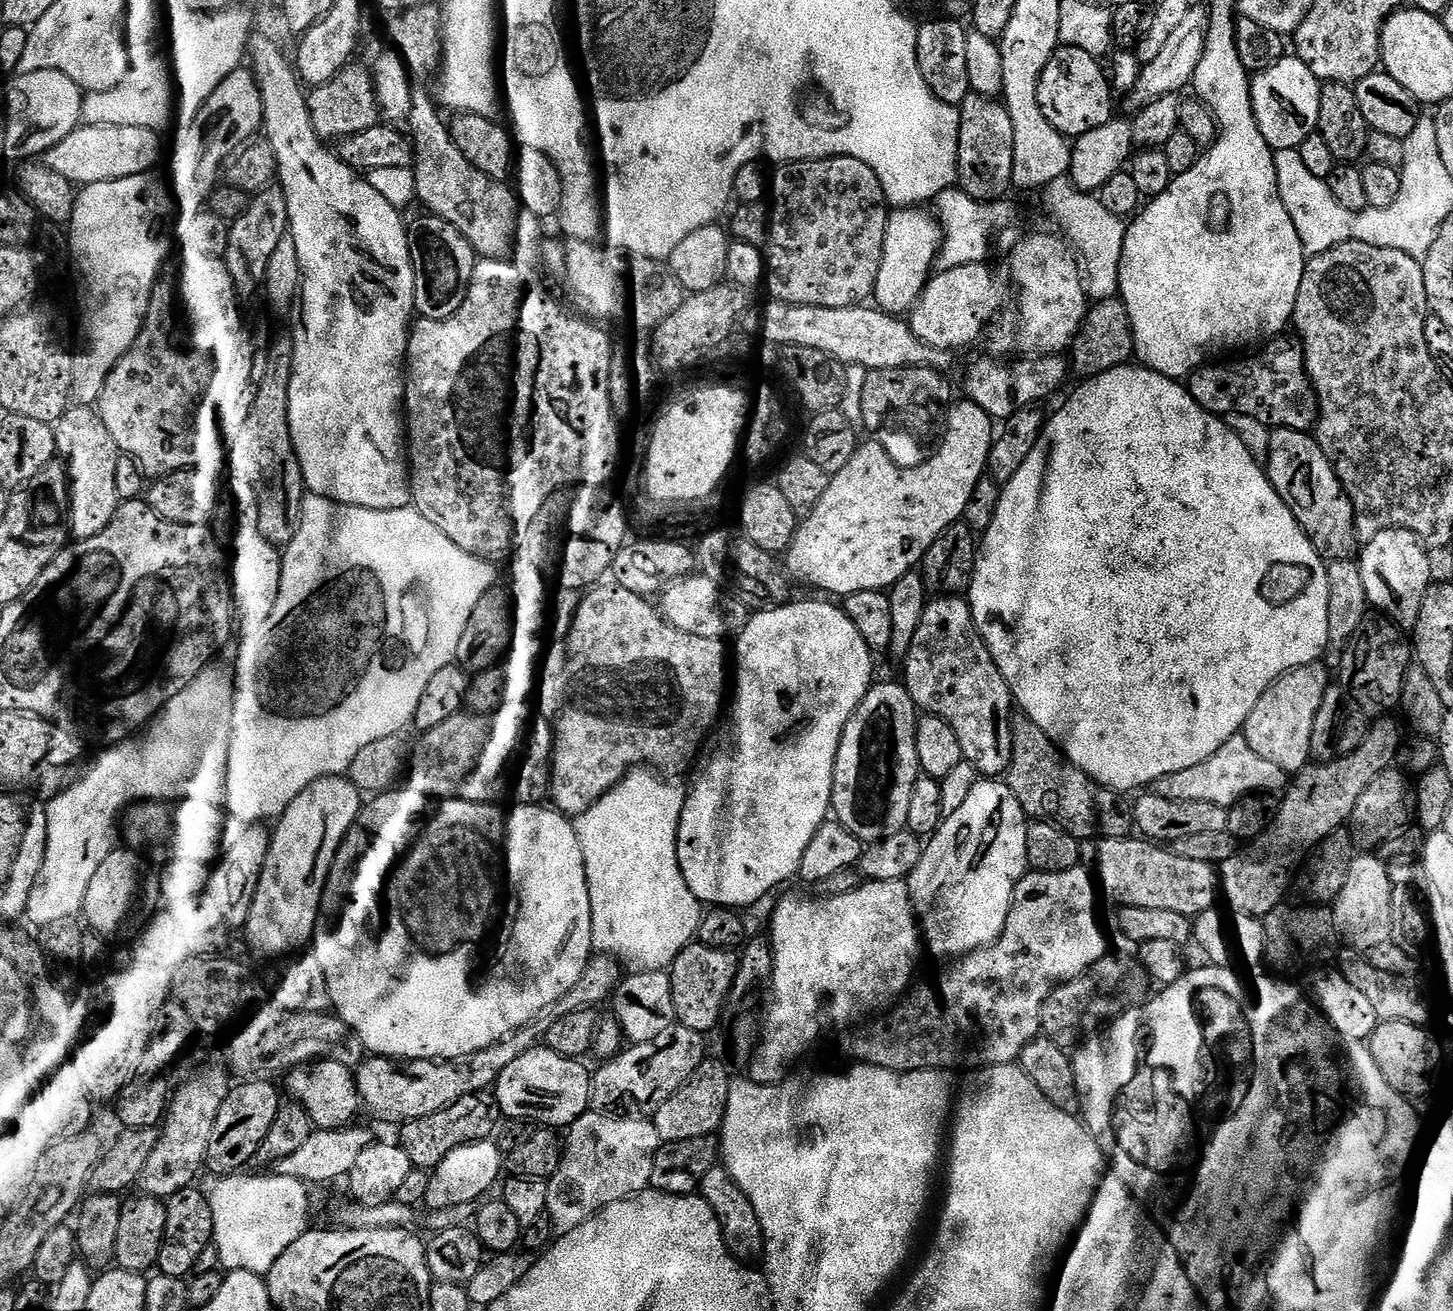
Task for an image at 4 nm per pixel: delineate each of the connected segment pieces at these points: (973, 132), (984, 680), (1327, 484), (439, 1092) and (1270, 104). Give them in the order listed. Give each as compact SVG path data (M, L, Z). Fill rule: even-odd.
M969 94L961 104L956 179L961 192L975 200L1003 200L1012 188L1014 122L999 99Z
M945 596L933 599L924 607L922 622L918 622L918 630L914 630L914 642L907 656L903 657L903 683L906 685L912 701L917 709L933 716L941 716L943 720L958 734L958 746L962 746L962 754L969 760L977 773L984 778L1000 778L1012 767L1012 751L1014 750L1014 701L1012 691L1002 678L998 666L988 649L976 623L972 617L972 607L967 599L960 596Z
M1271 429L1270 456L1266 465L1268 480L1274 490L1288 504L1294 518L1316 547L1316 553L1325 561L1350 560L1357 555L1356 507L1348 497L1348 491L1338 478L1336 468L1320 447L1315 435L1290 430Z
M477 1053L472 1059L457 1066L452 1062L418 1060L403 1068L403 1063L392 1058L368 1058L355 1069L360 1098L365 1109L369 1108L380 1120L403 1126L411 1120L426 1118L443 1108L452 1108L465 1098L475 1097L483 1088L494 1084L492 1054Z
M1285 55L1274 66L1251 77L1252 109L1266 142L1274 150L1299 149L1300 143L1320 127L1321 81L1316 79L1303 60Z

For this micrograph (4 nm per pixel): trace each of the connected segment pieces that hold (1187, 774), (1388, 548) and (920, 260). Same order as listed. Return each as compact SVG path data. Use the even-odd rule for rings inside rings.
M1238 734L1230 738L1230 742L1222 745L1210 758L1206 758L1206 762L1198 762L1198 766L1189 766L1186 770L1177 770L1175 774L1166 774L1155 780L1150 788L1158 798L1170 798L1170 802L1214 802L1218 806L1231 809L1245 798L1260 794L1256 792L1283 793L1289 784L1289 773L1284 772L1282 766L1274 766L1274 762L1260 757L1257 751L1250 748L1250 742L1246 742L1244 735Z
M1387 528L1367 541L1368 549L1358 556L1362 580L1370 590L1371 599L1384 612L1389 612L1397 625L1415 625L1420 619L1424 598L1433 587L1432 560L1425 541L1408 528Z
M904 206L889 215L882 266L878 270L878 282L874 293L875 307L881 312L904 314L915 308L917 299L924 293L924 288L933 275L936 258L944 242L944 229L931 211L924 211L928 210Z

